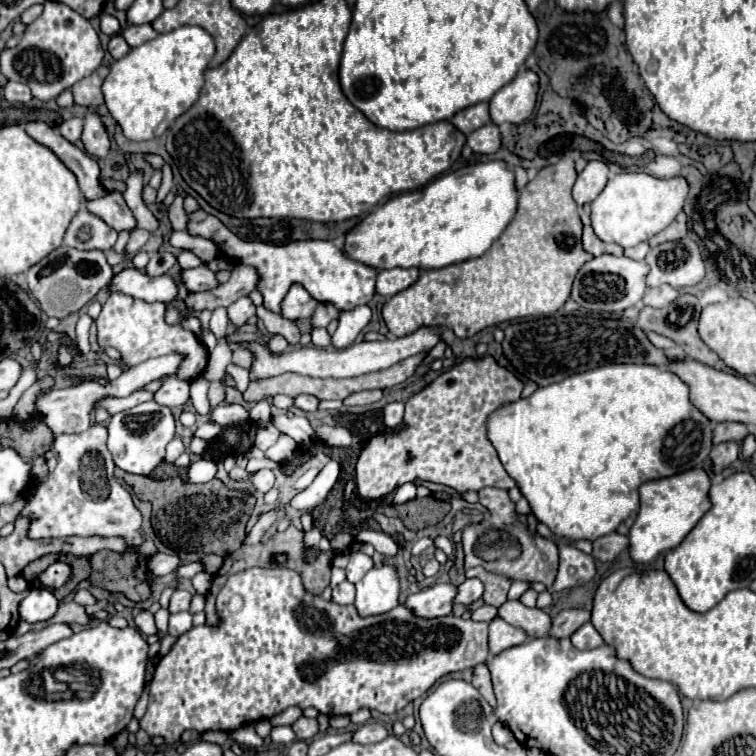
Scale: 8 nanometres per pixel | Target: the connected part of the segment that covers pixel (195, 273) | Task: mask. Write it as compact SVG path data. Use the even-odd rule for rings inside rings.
M206 265L196 267L196 269L184 269L182 271L182 283L186 285L188 291L210 291L218 287L216 273L212 273Z

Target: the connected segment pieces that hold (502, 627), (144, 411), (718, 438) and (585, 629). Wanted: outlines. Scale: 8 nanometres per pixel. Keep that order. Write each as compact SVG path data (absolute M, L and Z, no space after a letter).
M496 617L496 619L490 621L490 631L488 631L490 655L498 655L498 653L502 653L504 649L522 645L526 639L528 639L528 635L526 635L522 629L506 623L504 619Z
M156 401L140 403L130 411L112 415L108 423L108 451L112 453L114 465L126 473L150 475L156 465L164 461L166 445L174 439L174 415L168 407Z
M718 423L714 429L714 445L726 443L726 441L740 443L748 435L750 435L750 429L742 423Z
M584 623L574 635L572 635L572 643L576 649L594 649L604 645L604 639L600 637L600 633L594 629L592 623Z

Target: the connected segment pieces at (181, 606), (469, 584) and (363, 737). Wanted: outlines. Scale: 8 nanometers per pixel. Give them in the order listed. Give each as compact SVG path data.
M176 589L172 599L170 599L170 613L180 613L180 611L188 611L190 609L190 601L192 601L192 593L184 591L184 589Z
M466 579L460 587L458 587L458 595L456 595L456 603L462 605L472 605L476 603L484 593L484 585L480 579Z
M364 723L362 727L356 729L352 741L366 745L366 743L380 743L386 737L388 737L388 729L382 723Z

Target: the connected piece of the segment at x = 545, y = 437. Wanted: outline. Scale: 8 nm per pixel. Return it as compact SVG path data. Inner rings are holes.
M610 363L610 365L604 365L604 367L590 369L586 373L566 377L562 383L552 383L548 387L542 387L536 393L532 393L530 397L518 399L516 403L510 403L510 405L494 411L490 415L490 419L488 419L488 437L490 437L492 445L496 447L504 469L516 481L522 495L528 499L530 509L538 517L538 521L548 525L558 537L588 539L588 541L594 541L594 539L598 539L602 535L608 535L612 531L616 531L616 527L624 519L628 519L632 513L638 511L638 507L640 507L638 487L642 483L672 477L672 475L702 467L706 463L708 455L710 455L710 449L712 449L712 429L714 429L714 423L708 421L708 417L704 417L704 413L700 413L700 409L696 409L690 403L688 385L676 373L672 373L668 369L660 369L660 367L650 365L650 363Z

